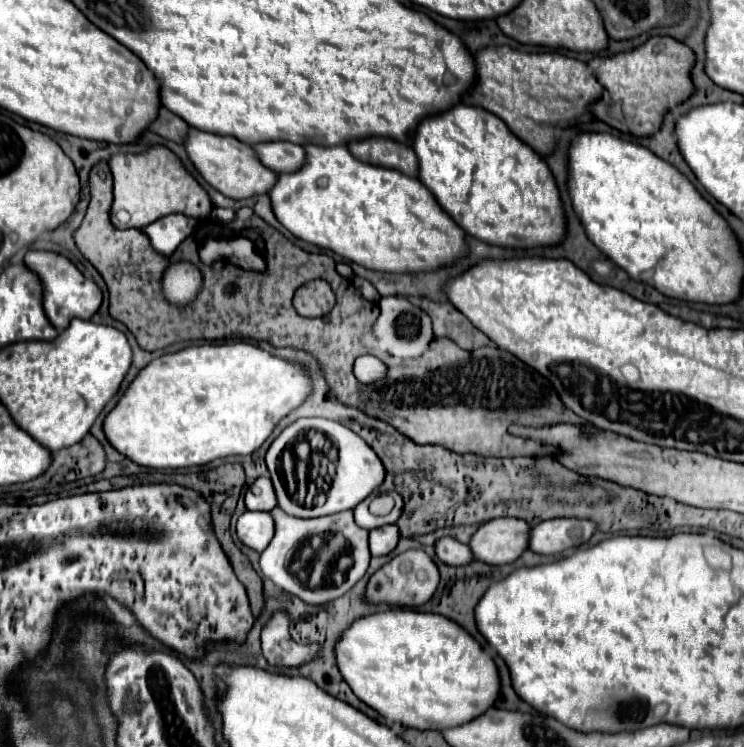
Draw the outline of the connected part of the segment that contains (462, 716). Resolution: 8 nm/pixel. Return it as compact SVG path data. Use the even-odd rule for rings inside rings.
M394 608L356 618L344 632L340 632L334 654L338 670L352 692L388 722L400 722L408 728L442 730L464 724L480 716L484 708L492 706L500 688L498 670L492 658L464 628L440 614Z

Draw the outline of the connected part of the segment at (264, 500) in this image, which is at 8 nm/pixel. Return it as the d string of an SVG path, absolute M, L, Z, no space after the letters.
M258 478L252 486L248 486L244 494L244 504L248 510L264 510L270 512L276 506L276 494L270 478Z

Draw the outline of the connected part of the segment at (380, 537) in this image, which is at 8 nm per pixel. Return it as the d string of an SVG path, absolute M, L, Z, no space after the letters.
M388 524L388 526L380 526L370 530L370 552L372 556L386 556L390 554L396 544L398 544L398 528L396 524Z

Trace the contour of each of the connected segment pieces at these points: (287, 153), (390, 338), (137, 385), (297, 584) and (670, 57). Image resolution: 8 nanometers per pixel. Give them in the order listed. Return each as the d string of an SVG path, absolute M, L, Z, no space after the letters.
M260 142L252 146L258 160L272 172L294 172L304 162L304 148L292 142Z
M386 296L378 302L378 306L380 306L380 316L372 326L372 336L380 348L384 348L388 354L398 358L416 358L430 348L434 340L432 320L422 308L416 308L404 296Z
M246 342L222 344L222 346L220 344L190 346L190 348L184 348L184 350L176 352L176 354L166 354L166 356L160 356L160 358L152 360L134 378L134 382L128 386L128 390L124 392L124 396L120 398L120 402L116 404L116 408L106 416L106 420L104 420L104 432L106 432L106 438L110 440L110 444L120 454L124 454L130 460L134 460L136 464L142 464L142 466L148 466L148 468L158 470L168 470L168 468L177 470L191 466L202 466L202 464L208 464L212 460L226 458L226 456L250 456L252 452L256 452L264 444L264 440L272 434L272 430L276 428L276 424L284 416L288 416L292 410L296 410L310 394L312 394L312 378L310 378L308 366L304 366L302 362L292 362L292 360L284 360L284 358L272 356L266 350L262 350L258 346L252 346L252 344L246 344Z
M274 508L274 538L260 554L262 576L278 588L298 596L306 604L326 604L346 594L368 570L368 530L356 526L352 512L340 512L324 518L294 518Z
M650 36L638 48L604 58L592 58L588 62L588 68L594 72L604 92L590 106L590 112L620 132L650 136L660 128L664 112L692 94L692 64L692 50L670 36Z

